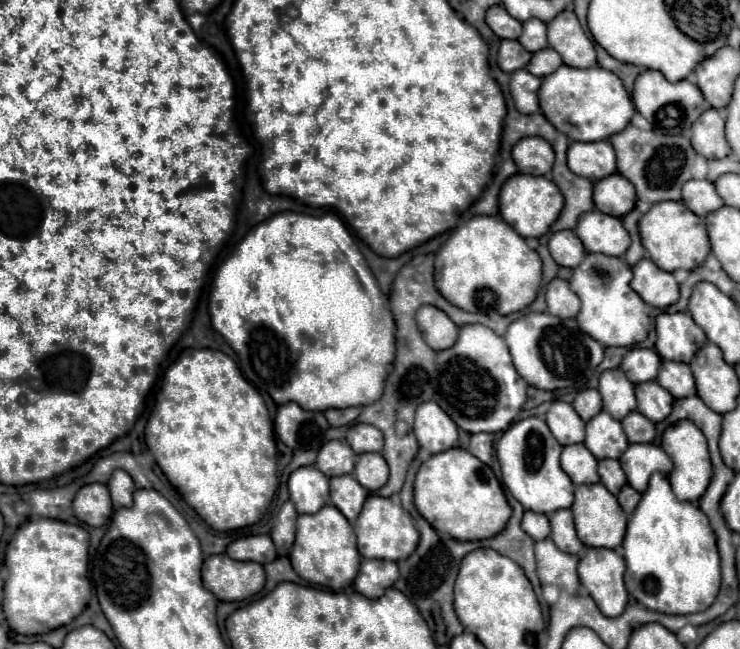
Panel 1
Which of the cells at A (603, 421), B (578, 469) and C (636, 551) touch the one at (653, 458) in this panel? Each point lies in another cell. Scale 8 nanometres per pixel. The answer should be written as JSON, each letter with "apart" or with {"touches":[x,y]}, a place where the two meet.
{"A":{"touches":[623,451]},"B":"apart","C":{"touches":[649,479]}}

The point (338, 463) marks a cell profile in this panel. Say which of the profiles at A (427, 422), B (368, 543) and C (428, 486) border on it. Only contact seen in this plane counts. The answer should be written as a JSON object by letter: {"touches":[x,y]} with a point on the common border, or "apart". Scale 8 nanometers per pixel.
{"A":"apart","B":"apart","C":"apart"}

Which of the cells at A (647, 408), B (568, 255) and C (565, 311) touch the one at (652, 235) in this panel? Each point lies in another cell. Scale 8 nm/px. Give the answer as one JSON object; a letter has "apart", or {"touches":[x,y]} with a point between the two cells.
{"A":"apart","B":"apart","C":"apart"}

